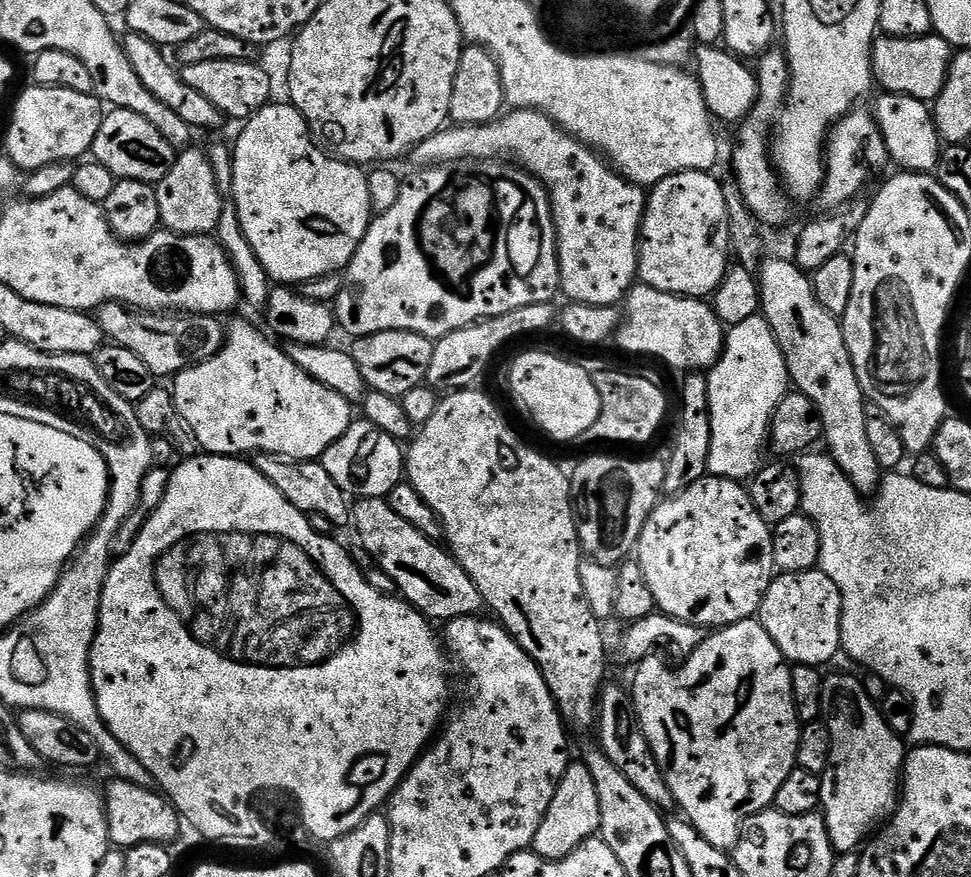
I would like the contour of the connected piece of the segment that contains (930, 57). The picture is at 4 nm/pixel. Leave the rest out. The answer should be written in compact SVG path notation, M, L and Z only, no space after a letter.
M880 34L872 43L872 75L875 83L884 87L885 93L935 102L948 81L953 55L953 45L935 34L918 38L894 38Z

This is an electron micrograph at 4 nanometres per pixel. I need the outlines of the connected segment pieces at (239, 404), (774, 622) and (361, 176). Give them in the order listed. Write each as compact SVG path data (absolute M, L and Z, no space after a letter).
M236 320L232 325L229 323L221 352L175 376L173 384L176 385L171 385L170 391L178 406L178 414L186 418L186 426L190 426L205 453L236 456L252 452L290 460L319 461L326 449L338 442L338 438L342 438L342 434L346 434L346 430L354 423L353 405L342 398L342 394L334 394L334 390L310 378L310 374L299 368L279 343L265 336L244 320Z
M786 572L777 575L760 603L760 625L774 638L784 659L793 665L808 664L820 668L841 651L840 615L842 598L838 586L824 572Z
M269 102L241 127L244 129L232 148L230 200L238 214L242 234L254 246L254 254L266 266L268 277L280 286L299 286L310 278L343 273L354 258L374 213L365 169L329 154L314 139L306 118L297 108L288 102L276 103Z

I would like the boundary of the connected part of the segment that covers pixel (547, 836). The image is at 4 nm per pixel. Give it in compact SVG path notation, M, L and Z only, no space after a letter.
M582 762L569 763L566 774L562 774L562 778L556 784L556 793L550 802L550 810L546 810L546 818L542 818L538 834L534 834L531 851L547 860L561 860L574 854L578 846L593 839L599 831L600 807L594 778L590 778L590 770Z

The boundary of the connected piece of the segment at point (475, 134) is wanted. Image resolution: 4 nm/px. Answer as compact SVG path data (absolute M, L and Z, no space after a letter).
M517 107L514 112L501 115L492 121L491 124L474 124L471 126L448 126L436 132L430 138L426 138L412 149L411 159L417 160L420 166L435 166L437 164L447 164L454 160L503 160L505 162L515 162L524 171L532 173L541 184L548 190L548 203L552 206L552 217L556 223L556 249L558 250L558 262L560 263L560 292L568 295L569 301L578 304L589 304L590 306L616 306L627 297L638 280L640 270L640 227L644 221L644 205L646 203L646 192L641 185L631 184L626 177L620 175L611 163L601 153L591 149L587 144L577 140L574 136L569 136L559 124L556 124L542 112L535 112L532 107Z

